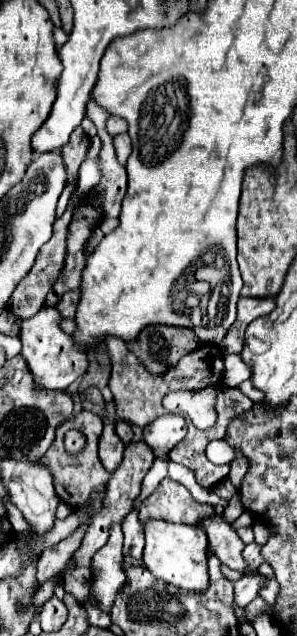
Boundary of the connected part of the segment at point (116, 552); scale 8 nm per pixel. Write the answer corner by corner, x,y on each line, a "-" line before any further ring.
113,523
109,527
109,541
107,541
107,557
105,563
101,563
101,595
97,595
99,609
103,613
109,613
113,607
113,601
117,597
117,591
123,587
125,579
125,569
123,569
123,533
121,525

